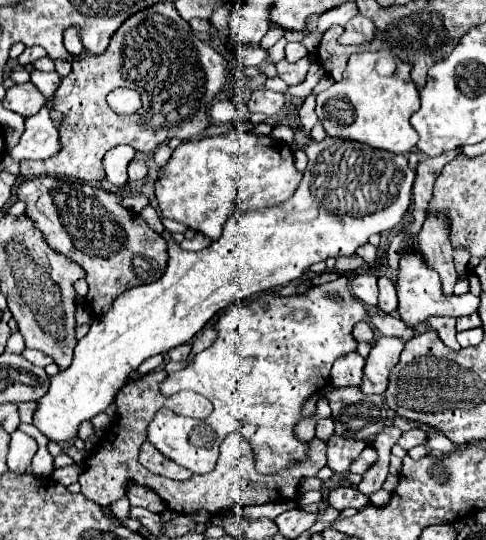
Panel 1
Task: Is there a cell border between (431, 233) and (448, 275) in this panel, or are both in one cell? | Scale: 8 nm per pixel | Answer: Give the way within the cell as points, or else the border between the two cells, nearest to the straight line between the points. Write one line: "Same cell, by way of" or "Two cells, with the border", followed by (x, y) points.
Same cell, by way of (444, 272)

